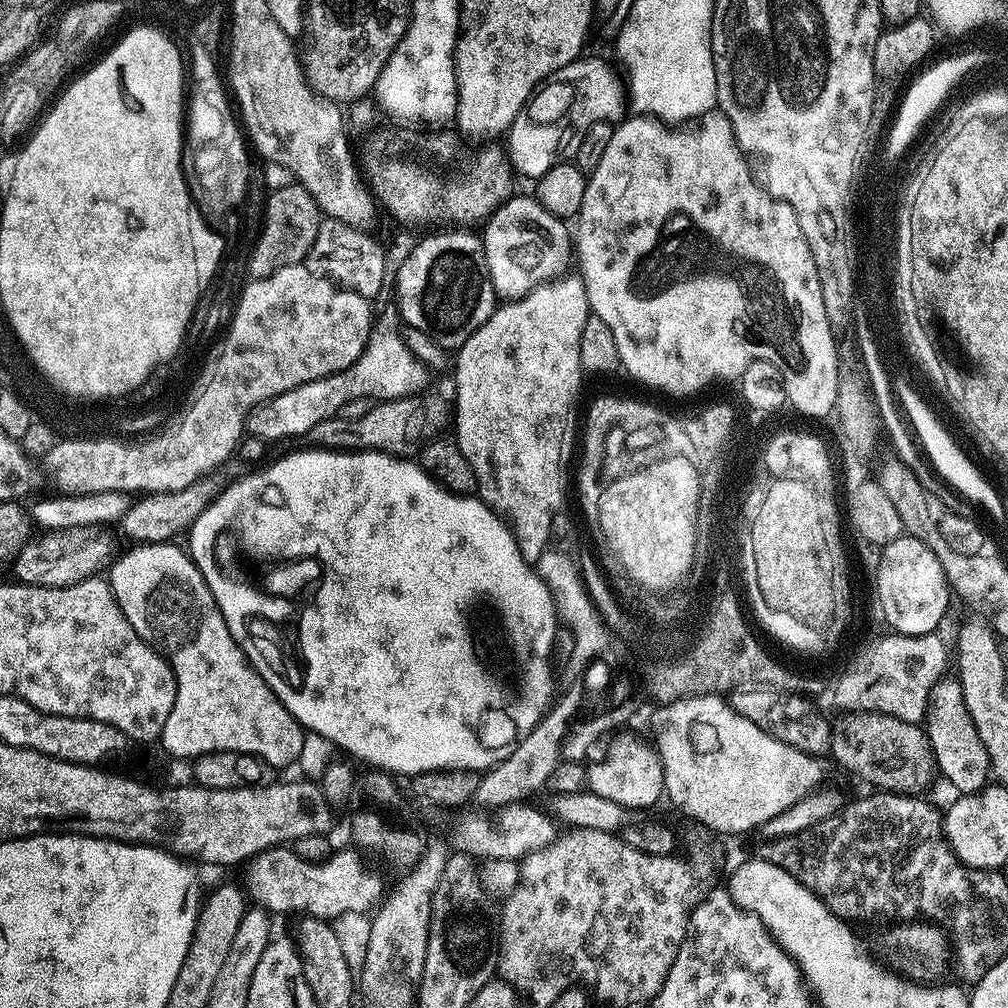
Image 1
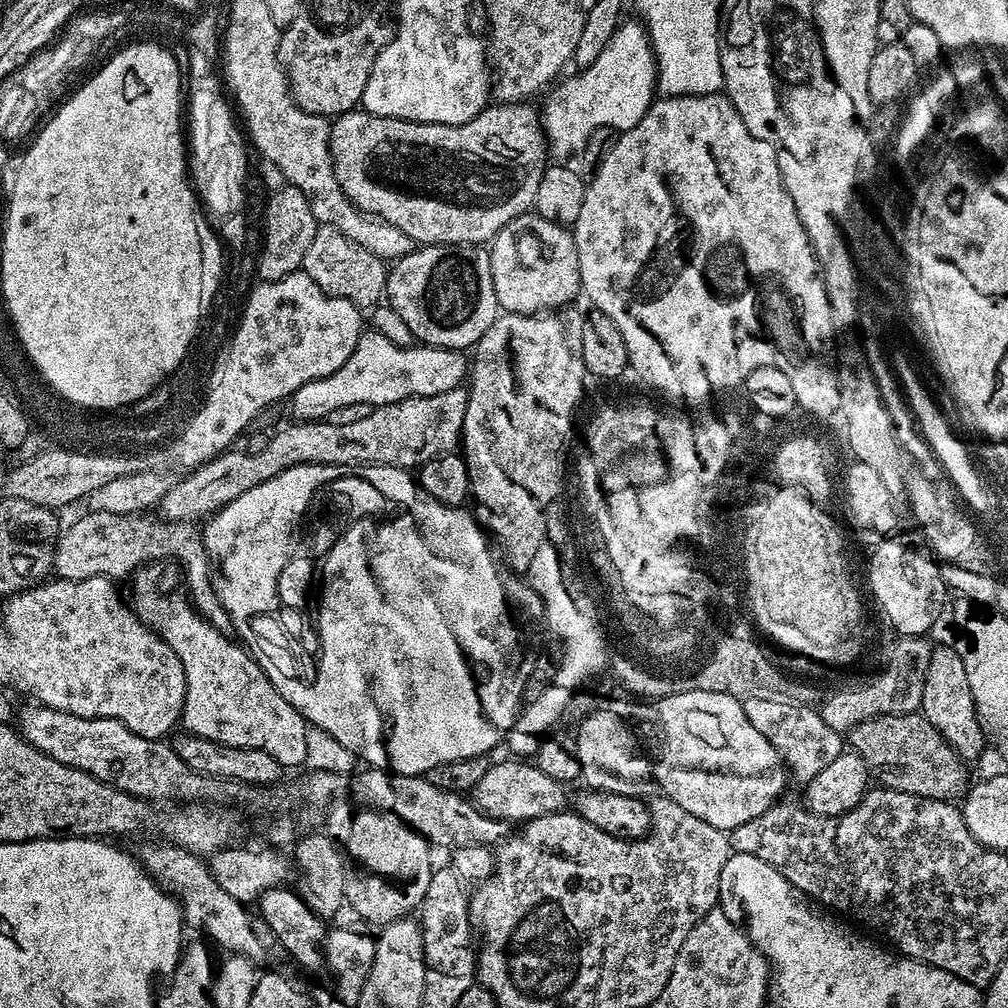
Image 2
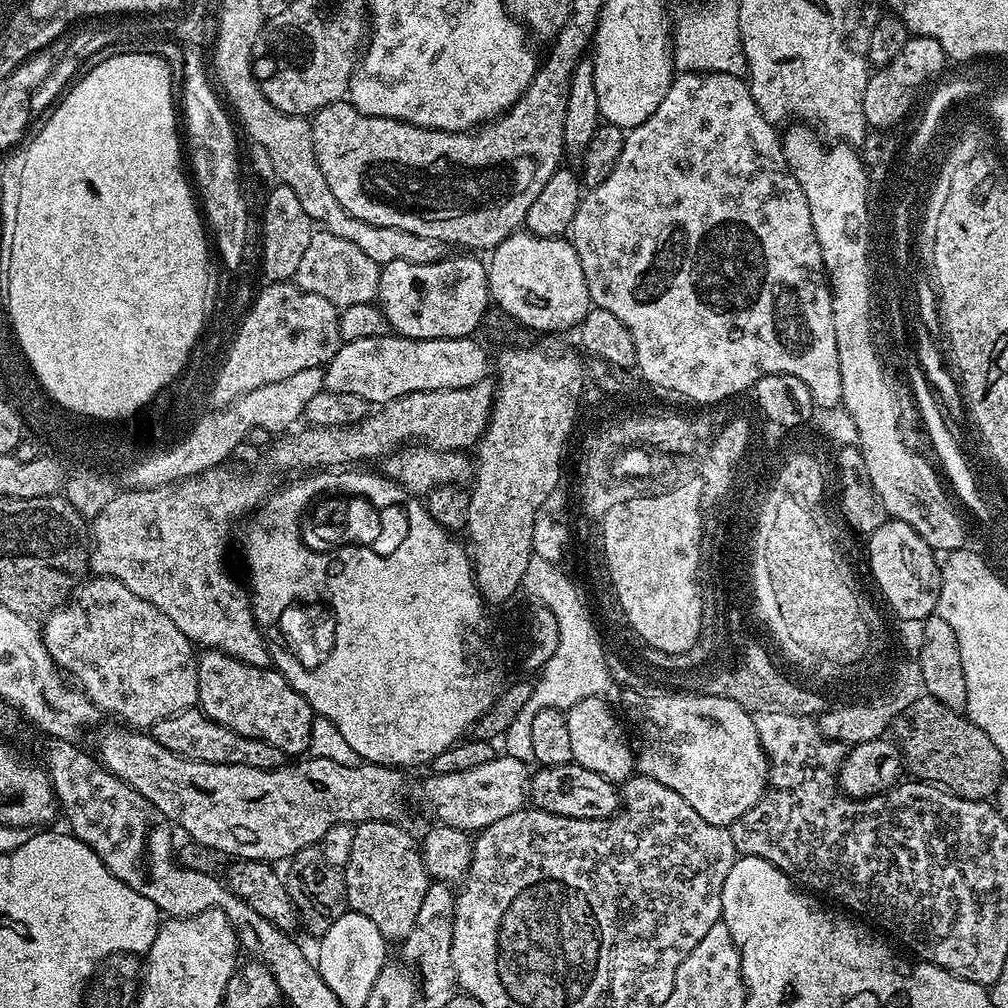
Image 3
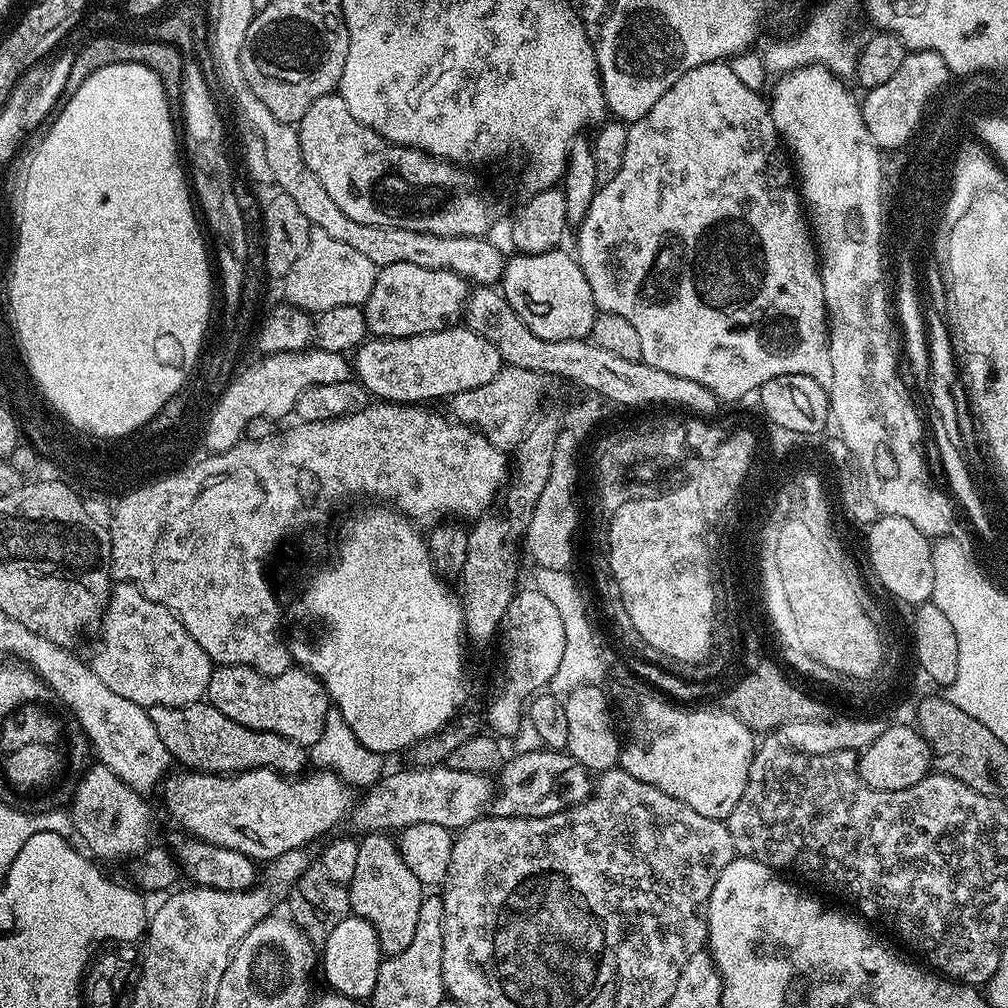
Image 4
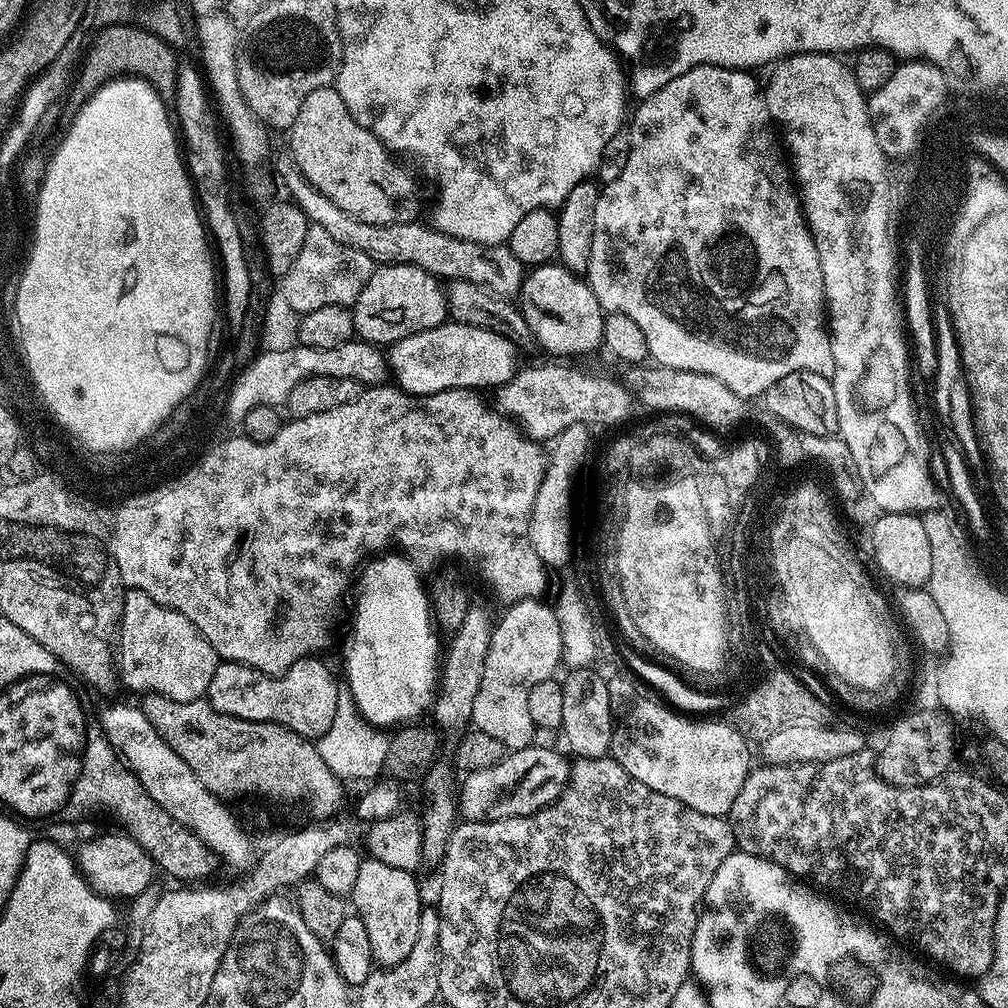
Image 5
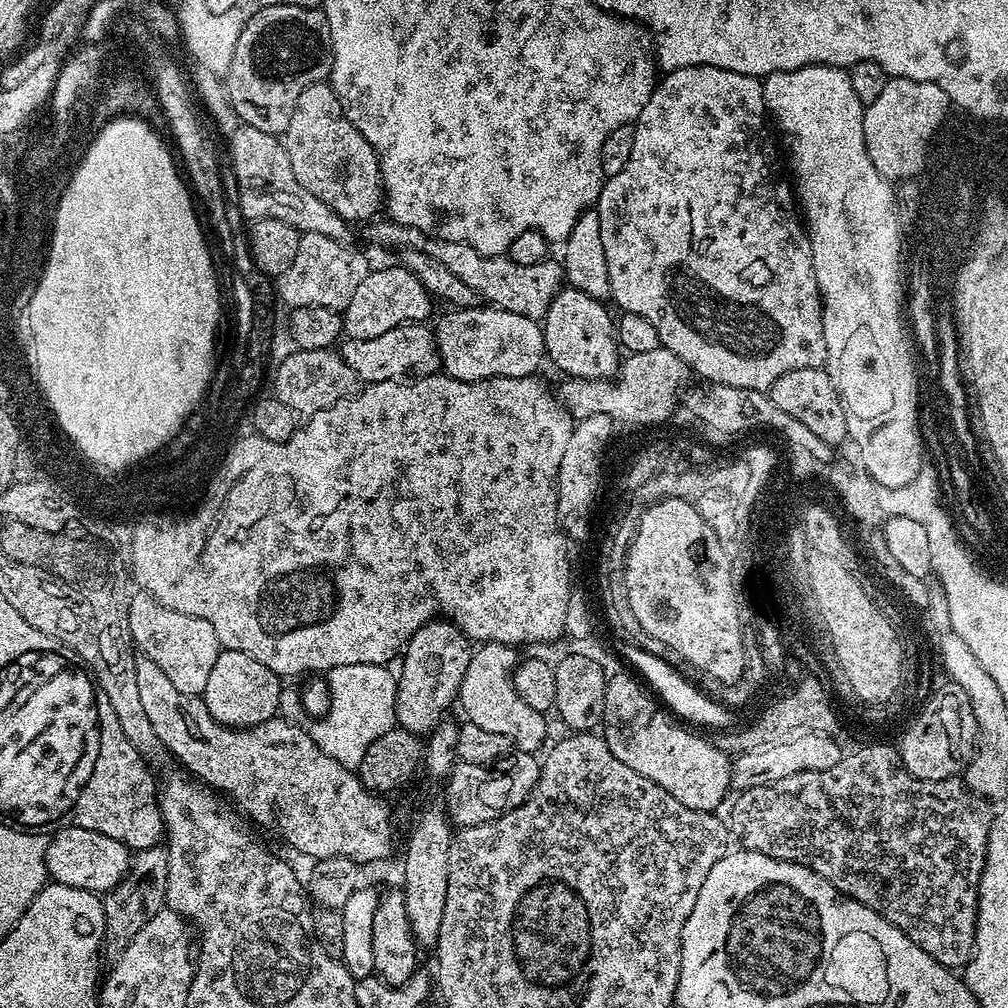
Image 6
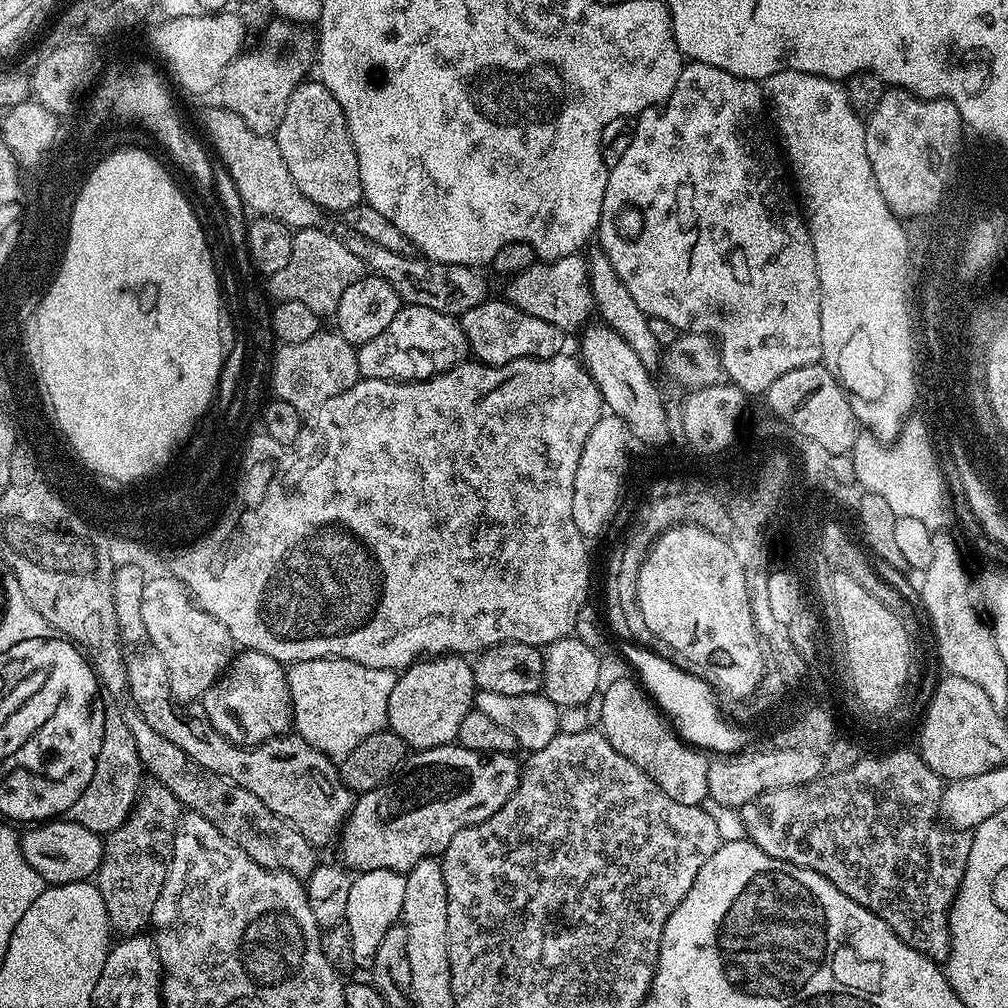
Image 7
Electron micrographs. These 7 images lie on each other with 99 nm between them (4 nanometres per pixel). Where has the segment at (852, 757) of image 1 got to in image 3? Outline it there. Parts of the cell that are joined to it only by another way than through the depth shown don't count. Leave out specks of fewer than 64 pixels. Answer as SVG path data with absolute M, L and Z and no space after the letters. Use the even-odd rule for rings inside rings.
M921 694L917 700L910 702L906 710L897 716L890 732L896 747L900 749L903 767L907 771L909 768L917 781L946 788L963 800L987 801L995 797L1000 783L1006 779L1006 757L998 750L998 746L994 746L994 742L990 742L990 738L967 715L948 708L932 696Z

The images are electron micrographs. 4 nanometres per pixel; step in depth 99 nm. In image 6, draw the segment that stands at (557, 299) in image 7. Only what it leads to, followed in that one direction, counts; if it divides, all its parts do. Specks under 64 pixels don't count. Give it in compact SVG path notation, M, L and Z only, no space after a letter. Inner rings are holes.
M376 218L367 225L364 236L372 244L381 244L384 248L401 250L404 248L417 248L426 254L438 258L442 265L450 270L454 277L460 278L466 286L476 292L481 301L487 302L491 307L508 310L510 313L520 314L534 321L541 321L550 302L560 291L563 279L563 265L554 258L543 260L540 263L523 266L503 256L480 256L474 246L466 246L462 242L449 240L435 240L433 236L422 234L422 230L402 226L390 218Z

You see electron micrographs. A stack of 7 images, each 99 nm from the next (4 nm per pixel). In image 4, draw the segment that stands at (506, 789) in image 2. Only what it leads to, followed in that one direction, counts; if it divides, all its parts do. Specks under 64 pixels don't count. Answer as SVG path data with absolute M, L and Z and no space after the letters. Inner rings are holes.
M408 766L405 772L392 772L381 776L379 782L367 789L368 797L357 803L350 813L350 821L360 834L370 832L391 833L391 828L403 830L414 824L430 822L449 830L470 826L489 811L494 784L485 774L466 774L450 770L447 766L418 768Z

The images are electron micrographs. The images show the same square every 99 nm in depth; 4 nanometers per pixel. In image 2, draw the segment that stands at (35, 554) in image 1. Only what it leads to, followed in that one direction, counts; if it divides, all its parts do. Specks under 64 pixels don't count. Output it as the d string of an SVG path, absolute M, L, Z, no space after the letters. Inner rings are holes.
M87 511L85 517L75 522L74 526L61 531L56 542L56 551L52 553L52 566L55 575L61 580L85 580L95 576L109 578L124 576L124 578L128 578L136 569L143 568L145 564L151 564L153 560L171 558L180 565L183 571L186 591L193 608L200 615L206 617L216 628L221 630L231 629L232 619L228 616L228 611L222 606L222 602L217 598L216 591L212 589L212 579L208 573L208 555L204 549L204 538L201 529L195 523L187 520L165 520L163 518L151 520L150 517L151 515L148 514L123 516L122 514L110 514L109 512Z

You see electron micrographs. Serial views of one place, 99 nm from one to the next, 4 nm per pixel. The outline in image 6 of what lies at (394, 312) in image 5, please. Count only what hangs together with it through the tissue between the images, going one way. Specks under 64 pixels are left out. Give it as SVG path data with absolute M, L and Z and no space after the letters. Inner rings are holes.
M404 267L369 271L368 276L358 285L358 290L354 290L350 306L344 308L343 335L350 340L378 338L378 334L386 334L386 330L394 330L394 326L427 321L427 316L432 312L432 304L433 297L423 288L422 282Z

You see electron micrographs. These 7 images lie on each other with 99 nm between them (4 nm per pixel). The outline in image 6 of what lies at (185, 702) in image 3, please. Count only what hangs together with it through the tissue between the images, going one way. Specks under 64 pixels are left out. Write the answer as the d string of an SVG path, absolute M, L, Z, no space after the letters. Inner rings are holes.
M140 590L129 602L129 633L139 655L150 658L178 686L178 690L187 696L200 696L206 690L210 670L222 650L214 626L202 618L182 614L162 606L148 592Z

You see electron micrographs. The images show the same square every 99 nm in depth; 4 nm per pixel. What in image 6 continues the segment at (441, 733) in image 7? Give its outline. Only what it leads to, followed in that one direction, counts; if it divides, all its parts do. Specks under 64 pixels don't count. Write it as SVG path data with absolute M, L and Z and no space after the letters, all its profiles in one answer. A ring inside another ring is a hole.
M437 618L415 632L402 649L399 661L398 679L396 682L396 722L407 732L424 738L433 732L440 721L449 715L448 712L457 703L462 686L462 678L466 678L466 666L470 666L470 658L474 651L473 641L469 640L463 630L454 626L451 620Z

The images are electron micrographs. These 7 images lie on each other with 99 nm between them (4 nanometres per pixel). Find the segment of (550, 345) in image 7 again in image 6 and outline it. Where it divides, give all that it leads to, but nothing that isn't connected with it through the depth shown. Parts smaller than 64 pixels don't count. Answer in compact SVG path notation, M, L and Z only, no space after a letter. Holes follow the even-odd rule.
M491 306L448 310L448 313L441 318L440 325L435 325L434 339L439 367L441 364L444 367L441 369L455 380L489 380L495 376L522 378L533 375L537 371L536 367L546 360L544 330L537 321Z

